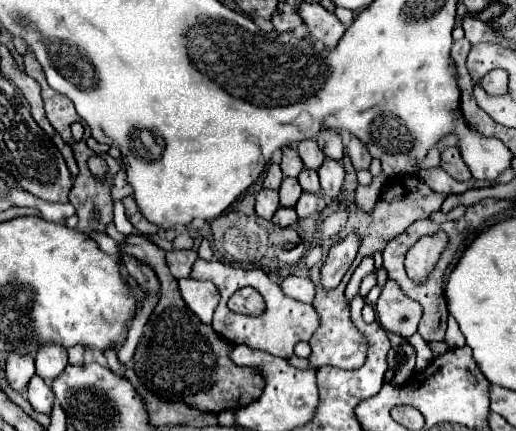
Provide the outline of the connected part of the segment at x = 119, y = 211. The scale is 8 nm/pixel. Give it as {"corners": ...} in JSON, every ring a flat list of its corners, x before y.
{"corners":[[114,201,114,224,116,229,122,234,131,234,131,228,133,230,133,227,131,227,131,223,125,214,125,208,123,206,122,202]]}

